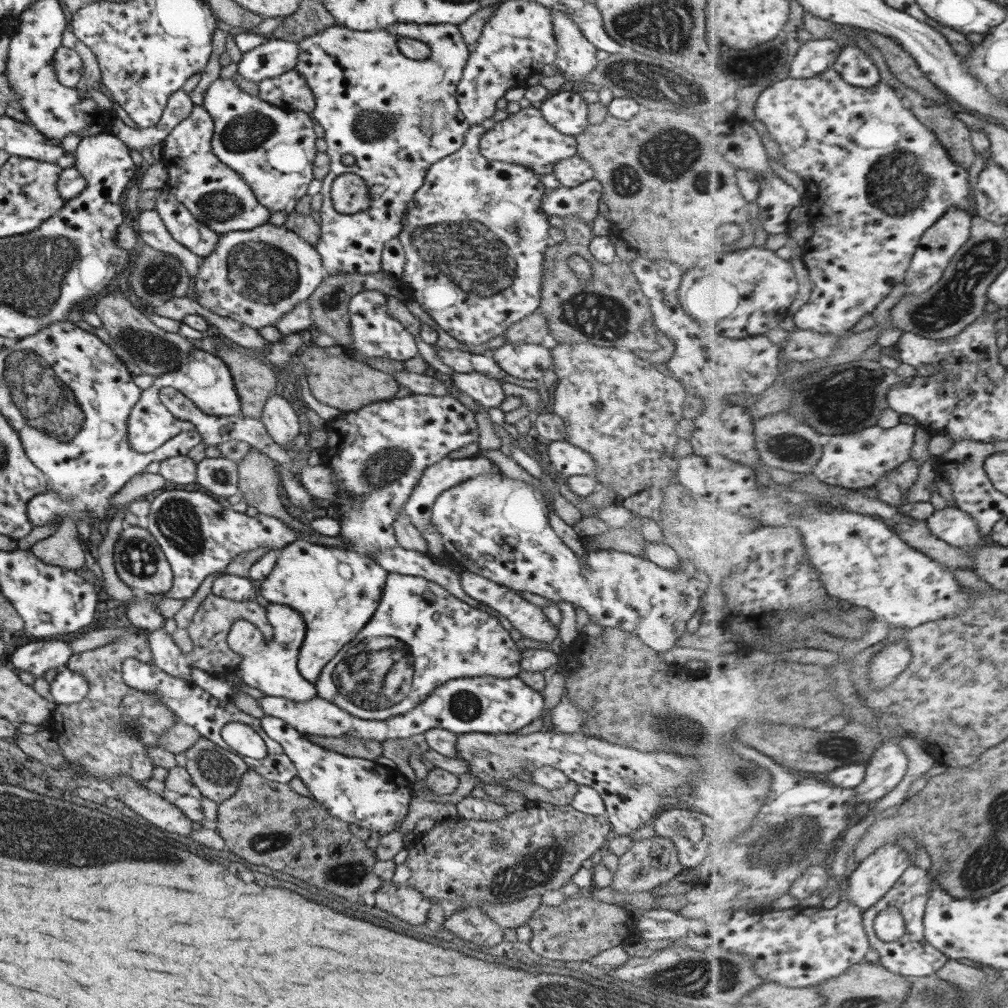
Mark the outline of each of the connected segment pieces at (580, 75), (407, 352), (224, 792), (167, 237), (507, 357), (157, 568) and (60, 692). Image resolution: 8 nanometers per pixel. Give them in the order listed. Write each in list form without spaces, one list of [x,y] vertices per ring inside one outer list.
[[[549,8],[549,11],[553,16],[553,31],[558,48],[558,51],[556,52],[556,61],[553,64],[554,67],[564,75],[564,79],[566,79],[567,82],[566,88],[568,88],[570,84],[586,80],[586,77],[596,69],[596,65],[598,65],[596,53],[598,50],[586,40],[586,37],[582,34],[579,26],[565,12],[560,12],[553,8]]]
[[[376,289],[360,291],[350,299],[349,318],[353,342],[349,348],[354,354],[357,350],[361,356],[365,356],[369,360],[375,358],[386,358],[400,362],[410,360],[419,354],[414,336],[404,328],[402,323],[389,315],[385,298],[386,294]]]
[[[200,737],[188,750],[185,750],[186,768],[190,773],[191,781],[197,786],[206,798],[216,804],[230,799],[239,787],[242,775],[249,770],[246,759],[232,750],[226,750],[206,737]]]
[[[155,209],[143,210],[137,219],[140,243],[146,243],[152,248],[179,258],[194,282],[197,279],[202,258],[173,239]]]
[[[508,342],[490,354],[507,374],[520,380],[540,380],[553,363],[551,350],[540,344]]]
[[[130,525],[119,534],[114,549],[115,569],[122,582],[136,593],[162,595],[169,592],[173,586],[173,571],[158,544],[154,536],[139,525]]]
[[[62,668],[50,685],[52,700],[58,705],[68,705],[80,702],[86,698],[89,691],[88,681],[77,672]]]

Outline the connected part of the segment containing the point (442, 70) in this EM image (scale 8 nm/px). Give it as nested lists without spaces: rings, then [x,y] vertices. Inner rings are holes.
[[[398,23],[375,31],[357,31],[336,24],[298,43],[298,64],[294,70],[302,75],[312,90],[315,98],[312,118],[318,120],[324,129],[323,138],[328,146],[325,153],[330,157],[330,168],[319,193],[323,198],[319,210],[321,233],[315,244],[328,275],[380,271],[385,244],[402,230],[407,204],[424,185],[427,170],[465,143],[471,125],[459,110],[456,90],[470,52],[471,47],[462,39],[456,24]],[[404,37],[428,45],[430,58],[420,62],[405,58],[398,48],[398,39]],[[346,154],[354,156],[353,165],[342,163],[342,156]],[[346,173],[354,173],[366,182],[371,204],[362,212],[345,215],[334,210],[330,187],[338,176]]]

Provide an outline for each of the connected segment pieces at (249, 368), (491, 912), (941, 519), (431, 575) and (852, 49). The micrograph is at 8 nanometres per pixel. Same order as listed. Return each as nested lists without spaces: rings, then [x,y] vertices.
[[[231,344],[230,347],[222,345],[217,350],[217,354],[225,362],[225,365],[229,368],[233,376],[235,389],[240,399],[241,415],[260,419],[263,407],[266,405],[270,394],[273,394],[276,388],[276,374],[268,365],[262,363],[260,359],[247,355],[242,349],[236,346],[233,347]]]
[[[541,895],[527,896],[516,902],[506,902],[502,904],[482,903],[480,907],[487,915],[501,926],[504,931],[506,928],[516,929],[518,926],[527,924],[528,919],[541,904]]]
[[[959,506],[937,510],[934,516],[929,518],[928,523],[934,535],[956,547],[993,543],[990,536],[982,533],[980,523],[973,514],[962,510]]]
[[[400,546],[394,549],[382,549],[370,555],[384,571],[406,576],[419,576],[442,586],[449,594],[456,596],[480,611],[485,611],[492,617],[498,617],[495,609],[484,605],[476,599],[467,596],[460,584],[460,576],[451,568],[438,564],[436,558],[429,554],[421,554],[414,550],[404,550]]]
[[[842,45],[842,55],[834,69],[842,74],[846,81],[862,88],[874,88],[880,84],[880,67],[874,64],[870,53],[853,45]]]

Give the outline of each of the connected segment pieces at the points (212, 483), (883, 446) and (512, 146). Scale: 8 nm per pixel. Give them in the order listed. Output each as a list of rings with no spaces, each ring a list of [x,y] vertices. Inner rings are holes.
[[[206,457],[197,463],[196,482],[212,495],[229,497],[240,493],[237,470],[230,459]]]
[[[899,423],[888,429],[873,426],[852,434],[830,436],[814,473],[827,484],[851,489],[876,487],[885,476],[912,458],[916,432],[916,424]]]
[[[534,105],[522,108],[517,114],[509,115],[506,120],[496,123],[491,130],[486,130],[480,139],[479,149],[488,160],[524,165],[539,175],[546,175],[553,172],[559,160],[577,154],[577,140],[575,136],[555,130],[542,118],[537,105]]]

